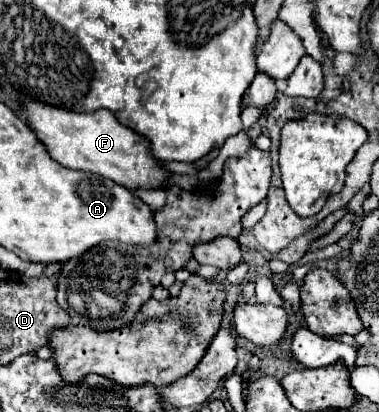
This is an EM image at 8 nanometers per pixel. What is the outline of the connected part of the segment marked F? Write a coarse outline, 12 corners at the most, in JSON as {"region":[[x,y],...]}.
{"region":[[19,97],[57,163],[127,189],[169,173],[107,109],[73,113]]}

